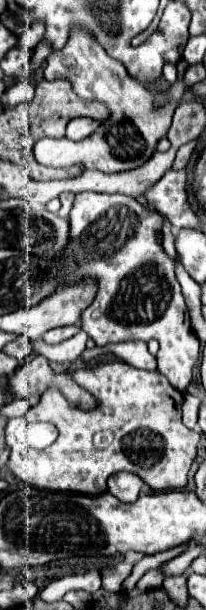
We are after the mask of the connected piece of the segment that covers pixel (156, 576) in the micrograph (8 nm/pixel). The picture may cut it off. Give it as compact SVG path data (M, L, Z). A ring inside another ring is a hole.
M155 569L155 571L147 571L147 573L139 579L137 589L141 589L141 591L153 591L153 589L161 587L161 583L163 583L163 575L161 575L159 569Z

